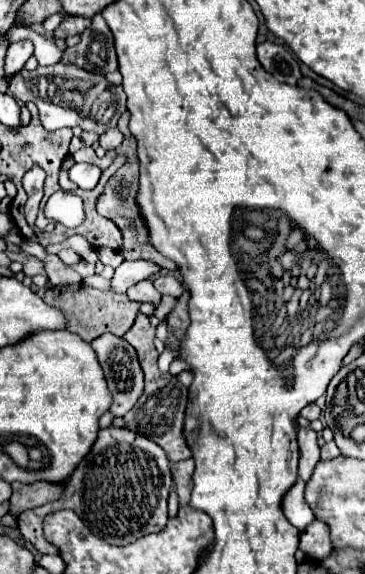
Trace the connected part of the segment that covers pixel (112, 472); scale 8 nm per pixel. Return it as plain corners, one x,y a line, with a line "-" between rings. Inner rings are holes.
101,429
91,451
73,471
67,491
61,499
23,511
17,517
21,535
41,553
57,555
59,549
43,537
43,519
59,509
73,509
93,535
111,545
129,545
167,525
167,497
171,491
171,473
167,453
153,441
127,429

